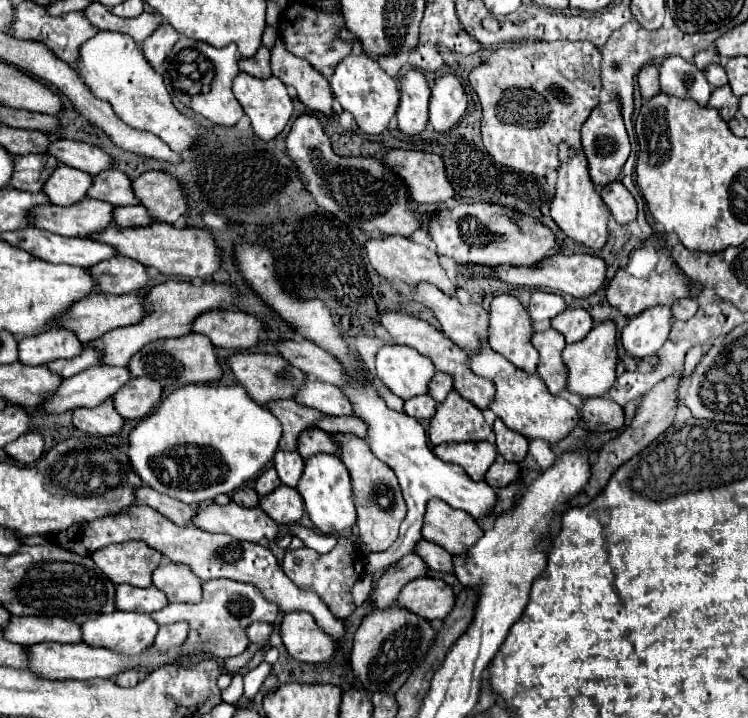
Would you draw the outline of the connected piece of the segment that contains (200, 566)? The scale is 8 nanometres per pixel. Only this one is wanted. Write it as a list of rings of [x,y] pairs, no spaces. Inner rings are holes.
[[[136,503],[130,505],[128,509],[118,511],[118,513],[110,513],[106,517],[68,527],[66,531],[52,533],[52,541],[58,547],[62,547],[66,551],[72,551],[72,553],[78,553],[82,557],[90,557],[96,549],[102,549],[106,545],[120,543],[120,541],[134,541],[134,539],[144,541],[148,547],[156,549],[158,553],[168,557],[172,563],[188,565],[196,573],[196,577],[200,577],[200,581],[232,579],[232,581],[240,581],[240,583],[252,583],[252,585],[256,585],[256,589],[260,589],[260,593],[268,601],[276,603],[280,611],[284,611],[284,613],[294,611],[294,609],[308,611],[314,617],[314,621],[318,623],[318,627],[336,641],[338,651],[342,653],[342,641],[344,641],[344,635],[346,635],[344,621],[334,617],[330,613],[328,605],[324,605],[324,601],[320,601],[320,597],[316,597],[316,593],[312,593],[308,589],[298,589],[298,585],[294,585],[284,575],[284,571],[278,565],[272,551],[264,545],[238,541],[238,539],[228,537],[228,535],[208,533],[208,531],[202,531],[194,525],[178,527],[170,519],[166,519],[164,515],[154,511],[152,507],[136,505]]]

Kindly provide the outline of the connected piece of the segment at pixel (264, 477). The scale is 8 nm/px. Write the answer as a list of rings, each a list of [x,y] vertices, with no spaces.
[[[270,467],[270,469],[266,469],[266,471],[256,479],[256,493],[258,493],[260,497],[266,497],[266,495],[272,493],[278,485],[280,485],[280,479],[278,479],[278,475],[276,475],[276,469]]]

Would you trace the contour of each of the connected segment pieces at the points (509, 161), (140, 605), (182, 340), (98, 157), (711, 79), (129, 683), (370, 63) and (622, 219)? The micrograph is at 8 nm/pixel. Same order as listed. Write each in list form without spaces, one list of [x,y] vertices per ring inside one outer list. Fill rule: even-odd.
[[[524,41],[508,43],[496,49],[486,61],[468,73],[468,81],[482,105],[482,141],[492,159],[504,167],[520,173],[546,177],[560,169],[558,145],[566,143],[574,151],[580,151],[580,127],[598,105],[602,89],[600,81],[600,51],[590,43],[572,41]]]
[[[116,585],[116,609],[118,611],[136,611],[136,613],[154,613],[168,605],[168,599],[160,589],[152,587],[132,587]]]
[[[188,333],[178,339],[158,339],[144,345],[144,349],[140,349],[140,353],[128,361],[128,371],[132,377],[150,377],[162,387],[184,387],[190,383],[216,381],[222,377],[214,345],[208,341],[208,337],[198,333]]]
[[[54,139],[54,141],[50,141],[46,153],[56,157],[60,163],[86,171],[90,175],[96,175],[98,171],[112,167],[112,159],[104,151],[100,151],[100,147],[92,147],[88,143]]]
[[[708,65],[704,69],[704,75],[706,75],[708,83],[714,85],[714,87],[722,87],[722,85],[728,83],[728,77],[726,77],[726,71],[724,71],[722,65]]]
[[[130,669],[130,671],[124,671],[124,673],[116,675],[114,679],[116,679],[116,683],[120,687],[134,687],[138,683],[138,671],[136,669]]]
[[[364,53],[346,57],[336,67],[336,71],[330,79],[330,87],[334,91],[336,101],[342,105],[342,109],[352,113],[358,127],[368,135],[382,133],[388,127],[390,119],[396,115],[396,109],[400,103],[398,83],[384,69],[380,69],[378,61],[374,61],[372,57],[368,57]]]
[[[614,181],[612,185],[602,187],[600,197],[610,209],[616,223],[630,223],[636,219],[636,201],[620,181]]]

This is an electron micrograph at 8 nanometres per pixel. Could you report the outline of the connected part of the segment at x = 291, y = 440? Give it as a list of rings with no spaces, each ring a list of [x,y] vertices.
[[[294,399],[270,401],[268,409],[282,423],[282,439],[278,445],[278,449],[282,451],[296,451],[300,431],[304,431],[306,427],[312,427],[322,417],[322,413],[318,413],[316,409],[304,407]]]

